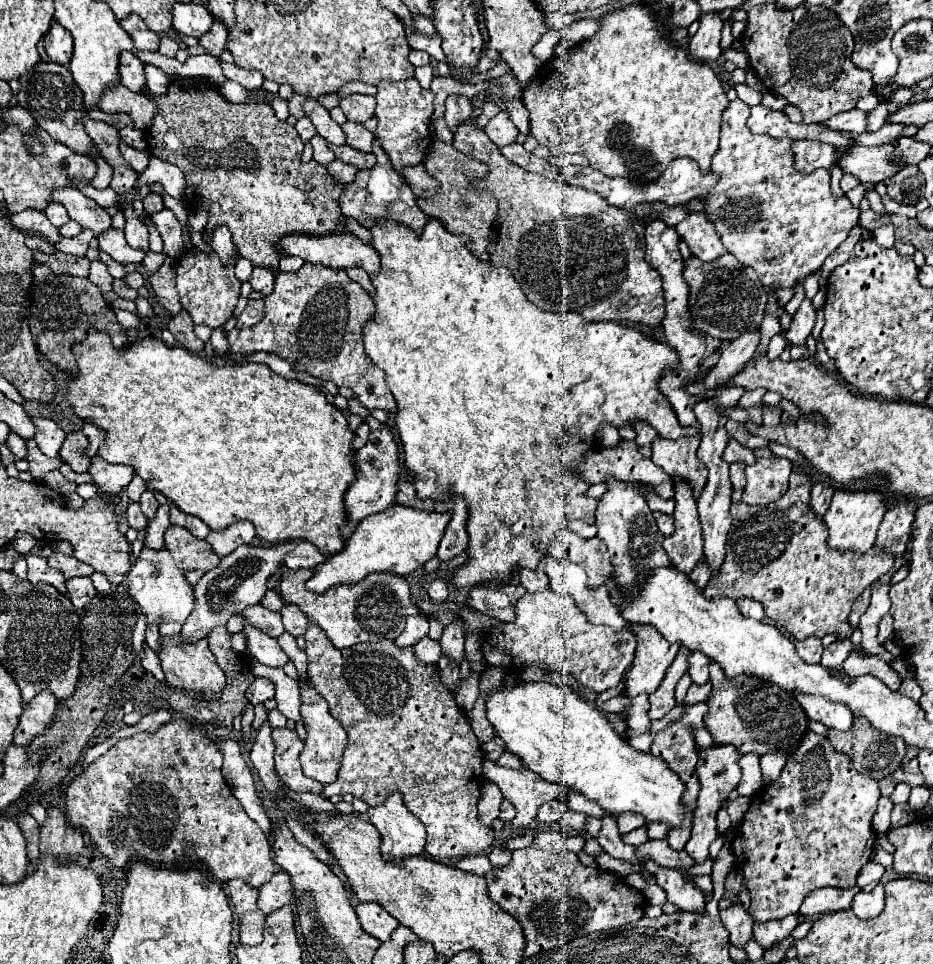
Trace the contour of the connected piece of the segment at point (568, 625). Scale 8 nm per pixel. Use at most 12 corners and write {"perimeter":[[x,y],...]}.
{"perimeter":[[568,595],[520,597],[518,617],[478,635],[488,665],[620,683],[636,635],[592,625]]}

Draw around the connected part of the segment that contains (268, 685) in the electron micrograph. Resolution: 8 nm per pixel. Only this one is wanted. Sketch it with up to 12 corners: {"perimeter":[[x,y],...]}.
{"perimeter":[[256,677],[246,691],[252,705],[274,697],[274,683]]}

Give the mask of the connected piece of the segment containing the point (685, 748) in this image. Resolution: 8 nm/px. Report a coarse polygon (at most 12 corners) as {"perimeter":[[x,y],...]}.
{"perimeter":[[706,703],[656,733],[652,755],[684,781],[684,807],[696,807],[700,783],[692,727],[704,727]]}

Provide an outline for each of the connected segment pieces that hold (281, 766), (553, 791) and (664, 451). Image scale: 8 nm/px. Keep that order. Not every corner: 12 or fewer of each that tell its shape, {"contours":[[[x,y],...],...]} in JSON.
{"contours":[[[272,729],[276,773],[292,791],[320,795],[324,785],[302,773],[304,741]],[[484,761],[518,813],[518,833],[530,827],[542,803],[556,799],[562,783],[548,783],[528,769]],[[700,433],[680,439],[656,437],[652,461],[680,475],[694,489],[706,485],[706,467],[696,457]]]}

